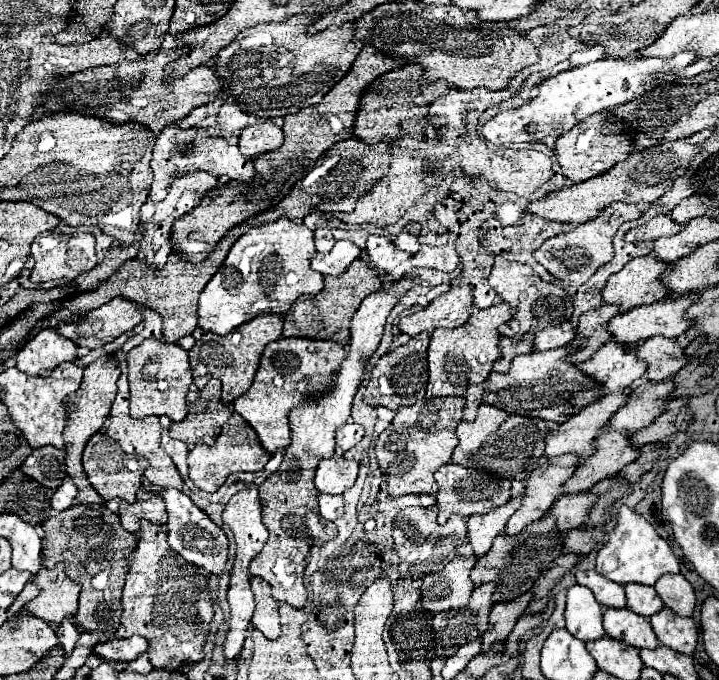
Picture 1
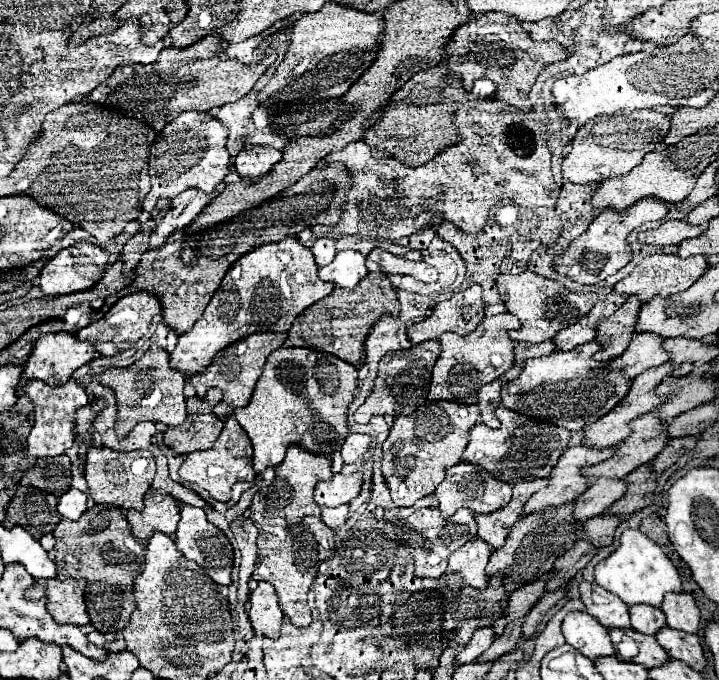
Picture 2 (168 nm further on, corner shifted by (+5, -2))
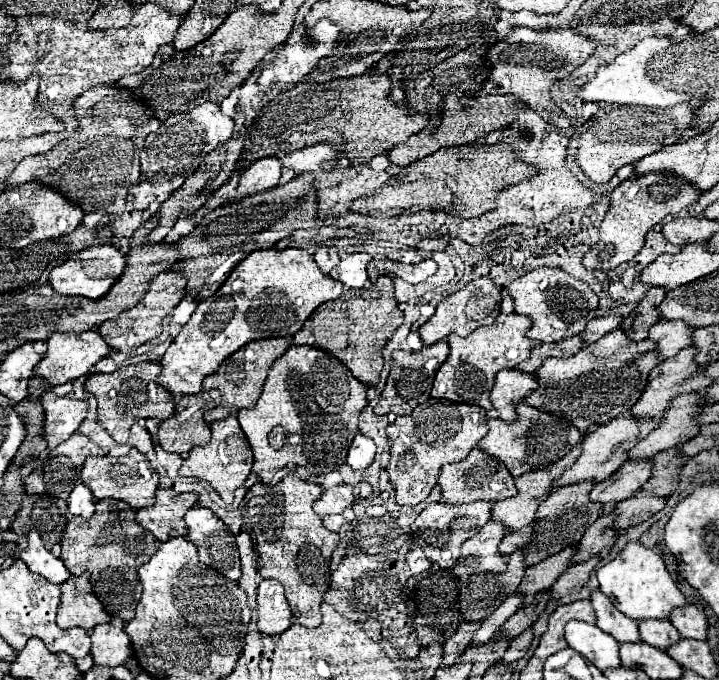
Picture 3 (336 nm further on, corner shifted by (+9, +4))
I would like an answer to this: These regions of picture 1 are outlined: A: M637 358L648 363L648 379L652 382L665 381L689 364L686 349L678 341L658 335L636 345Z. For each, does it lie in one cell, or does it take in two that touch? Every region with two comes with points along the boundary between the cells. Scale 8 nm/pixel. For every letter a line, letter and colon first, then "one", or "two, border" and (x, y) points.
A: one

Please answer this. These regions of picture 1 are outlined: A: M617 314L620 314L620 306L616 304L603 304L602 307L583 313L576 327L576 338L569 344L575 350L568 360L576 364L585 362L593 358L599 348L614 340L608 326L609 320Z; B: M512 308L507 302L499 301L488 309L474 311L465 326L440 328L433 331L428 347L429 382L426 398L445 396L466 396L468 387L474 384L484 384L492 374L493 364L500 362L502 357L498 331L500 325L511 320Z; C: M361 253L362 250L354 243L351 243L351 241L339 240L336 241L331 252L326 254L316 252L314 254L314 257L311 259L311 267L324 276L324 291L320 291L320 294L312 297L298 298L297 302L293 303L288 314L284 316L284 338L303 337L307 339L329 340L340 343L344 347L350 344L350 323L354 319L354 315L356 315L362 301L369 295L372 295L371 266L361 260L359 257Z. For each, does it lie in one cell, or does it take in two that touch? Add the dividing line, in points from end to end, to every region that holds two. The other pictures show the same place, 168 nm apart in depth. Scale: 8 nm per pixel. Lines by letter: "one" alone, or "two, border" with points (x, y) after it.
A: one
B: one
C: two, border (359, 258), (343, 274), (339, 276), (324, 276)

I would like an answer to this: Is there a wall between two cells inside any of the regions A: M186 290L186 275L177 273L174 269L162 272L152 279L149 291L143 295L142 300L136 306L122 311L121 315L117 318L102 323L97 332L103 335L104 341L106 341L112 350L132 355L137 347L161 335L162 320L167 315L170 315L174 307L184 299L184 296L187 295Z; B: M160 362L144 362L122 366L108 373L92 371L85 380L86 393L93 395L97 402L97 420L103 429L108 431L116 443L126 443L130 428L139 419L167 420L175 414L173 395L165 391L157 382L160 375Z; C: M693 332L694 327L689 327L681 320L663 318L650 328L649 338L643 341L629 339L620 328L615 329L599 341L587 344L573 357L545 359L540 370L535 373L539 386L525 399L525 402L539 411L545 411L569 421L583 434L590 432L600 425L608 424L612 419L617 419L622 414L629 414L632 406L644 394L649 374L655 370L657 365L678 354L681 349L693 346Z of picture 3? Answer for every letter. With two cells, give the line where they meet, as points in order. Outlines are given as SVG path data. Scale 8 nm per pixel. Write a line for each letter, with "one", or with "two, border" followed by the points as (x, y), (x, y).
A: one
B: one
C: two, border (649, 339), (656, 344), (656, 352), (664, 359)

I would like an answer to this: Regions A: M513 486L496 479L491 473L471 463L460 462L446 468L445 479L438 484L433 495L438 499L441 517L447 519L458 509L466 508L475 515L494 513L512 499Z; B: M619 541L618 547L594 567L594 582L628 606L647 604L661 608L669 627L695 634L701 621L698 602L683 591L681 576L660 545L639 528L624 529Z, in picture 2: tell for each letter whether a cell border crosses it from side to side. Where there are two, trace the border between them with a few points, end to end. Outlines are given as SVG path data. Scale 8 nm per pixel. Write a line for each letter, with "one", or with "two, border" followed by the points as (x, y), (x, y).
A: one
B: two, border (682, 591), (670, 591), (661, 600), (661, 607)

